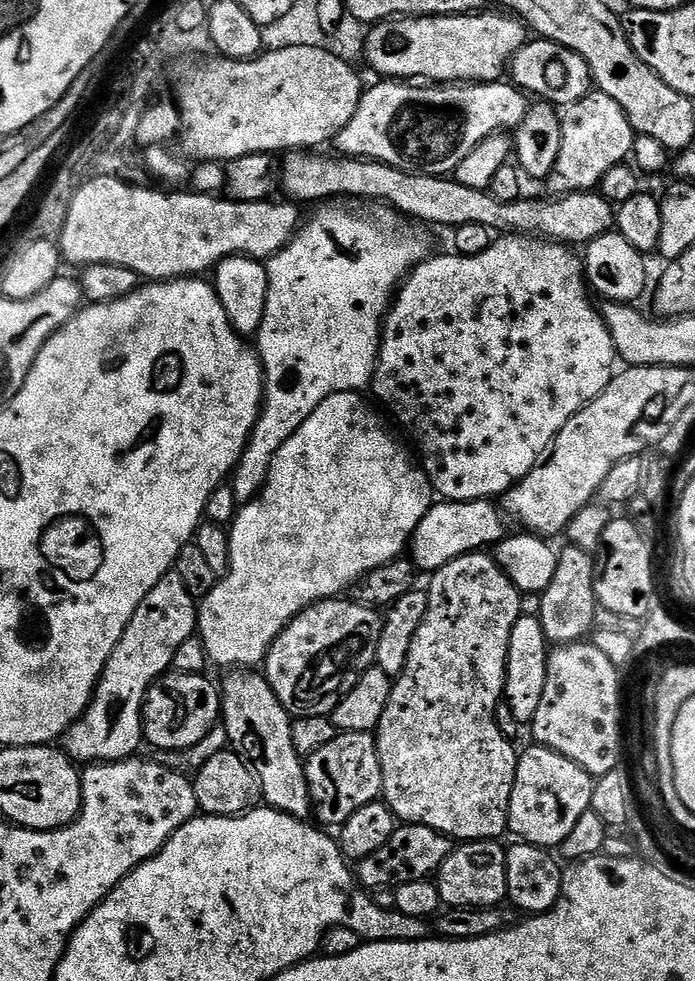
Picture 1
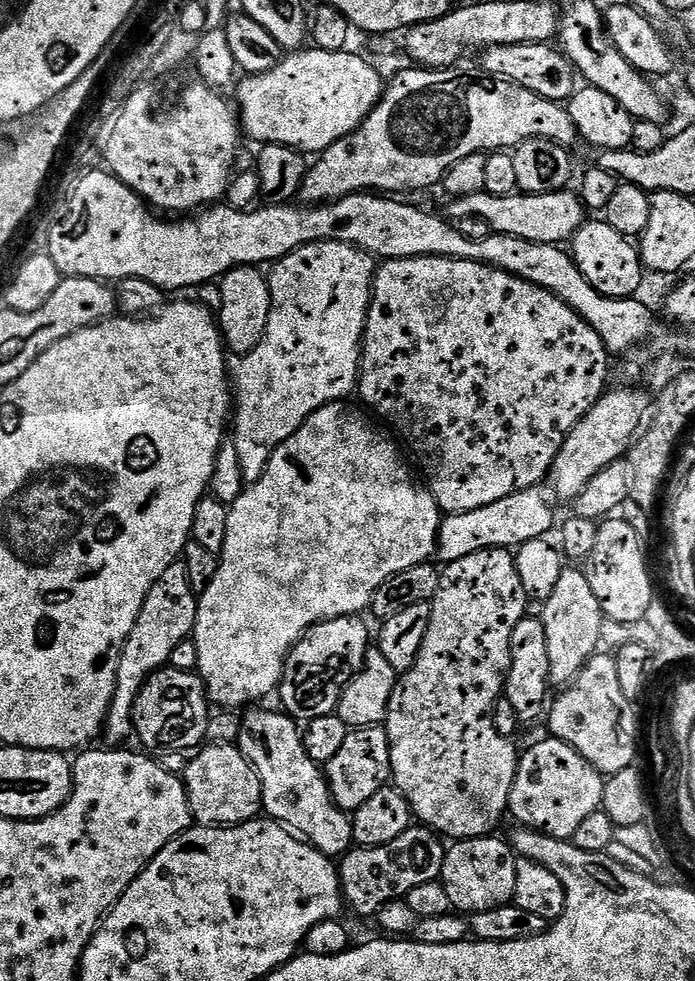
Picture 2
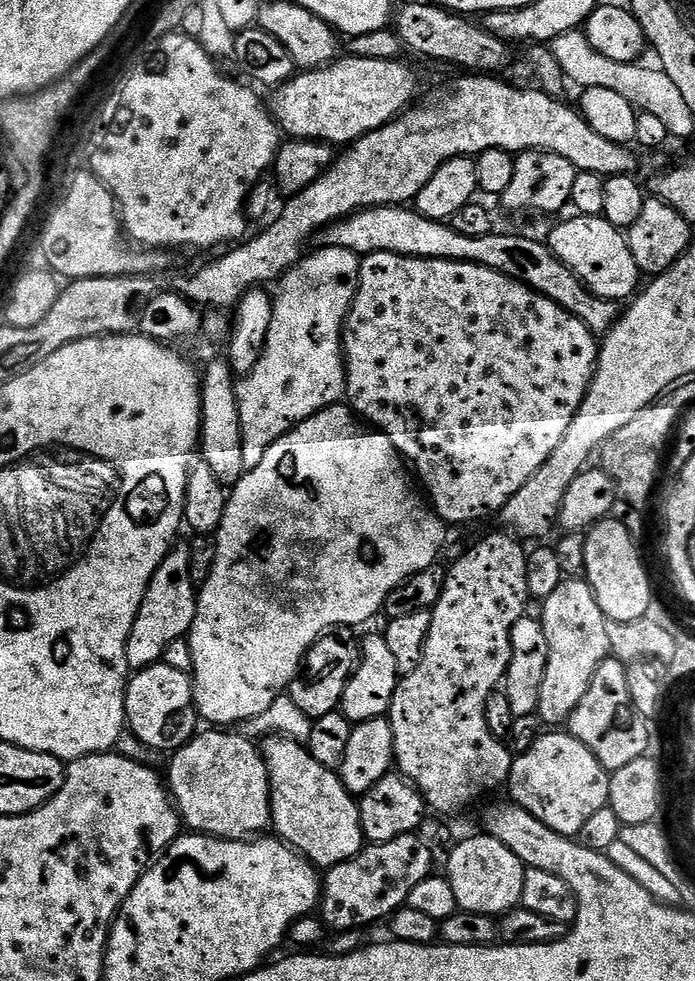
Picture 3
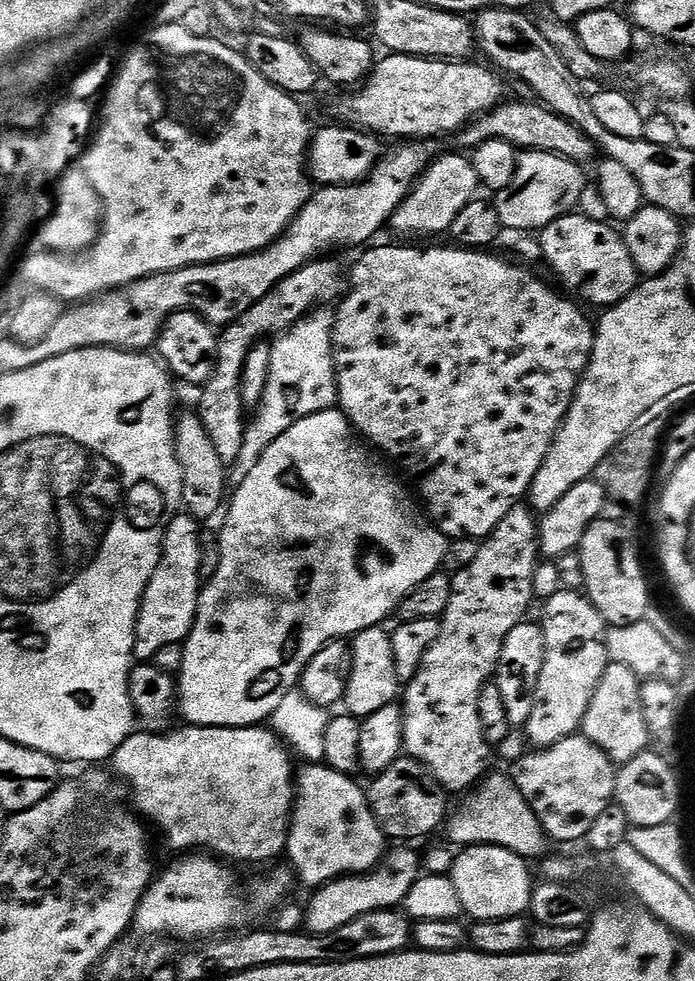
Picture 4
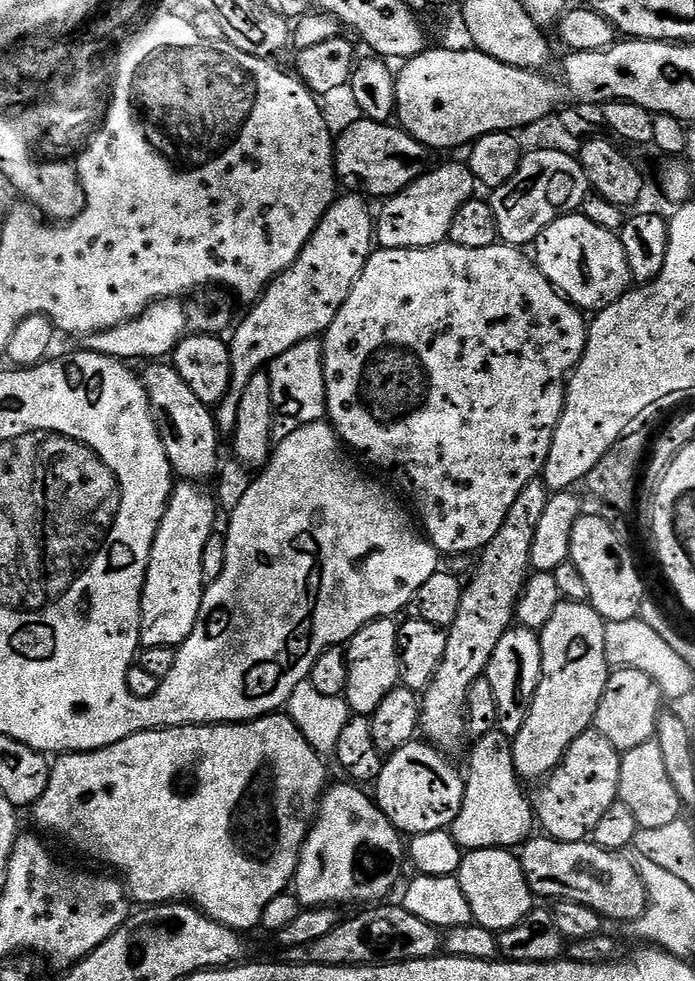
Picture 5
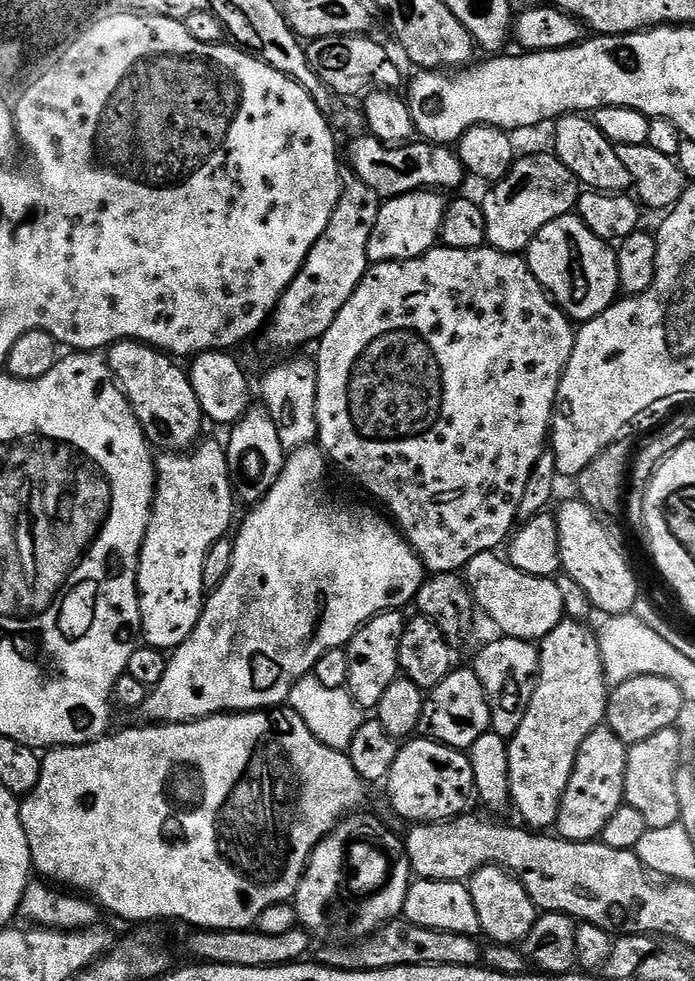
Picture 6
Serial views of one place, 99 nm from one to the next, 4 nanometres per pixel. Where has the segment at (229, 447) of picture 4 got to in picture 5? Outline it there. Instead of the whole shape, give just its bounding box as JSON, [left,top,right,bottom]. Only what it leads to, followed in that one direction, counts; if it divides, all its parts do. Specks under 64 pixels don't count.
[214,194,374,438]

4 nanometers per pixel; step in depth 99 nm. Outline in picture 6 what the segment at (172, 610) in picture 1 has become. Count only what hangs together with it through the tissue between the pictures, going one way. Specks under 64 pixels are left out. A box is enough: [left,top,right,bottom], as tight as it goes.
[138,443,234,650]

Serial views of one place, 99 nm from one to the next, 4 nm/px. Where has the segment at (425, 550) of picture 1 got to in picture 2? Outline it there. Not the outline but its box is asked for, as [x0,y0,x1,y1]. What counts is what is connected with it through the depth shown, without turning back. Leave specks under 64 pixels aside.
[438,486,557,565]

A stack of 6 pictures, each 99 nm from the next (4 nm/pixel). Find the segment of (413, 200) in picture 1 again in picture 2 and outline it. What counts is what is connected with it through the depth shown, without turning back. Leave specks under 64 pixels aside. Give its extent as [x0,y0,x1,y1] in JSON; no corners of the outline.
[447,191,586,245]

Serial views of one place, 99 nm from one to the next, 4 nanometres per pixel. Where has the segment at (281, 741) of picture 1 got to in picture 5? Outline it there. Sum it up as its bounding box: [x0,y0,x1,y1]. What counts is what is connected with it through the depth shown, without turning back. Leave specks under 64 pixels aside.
[292,783,406,908]

